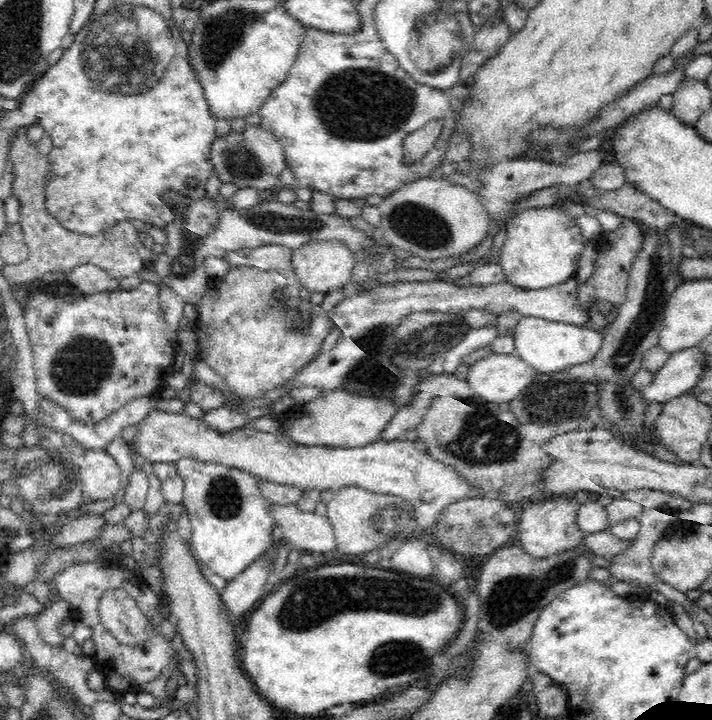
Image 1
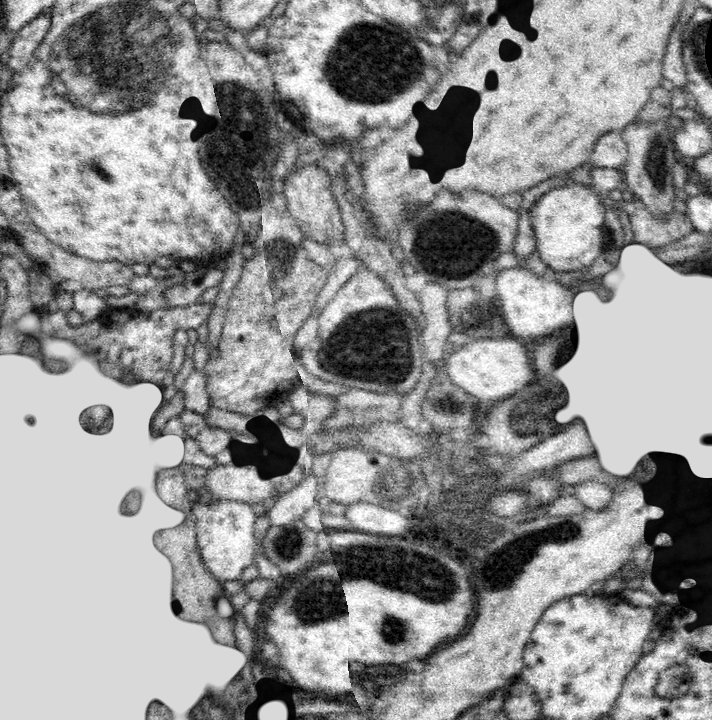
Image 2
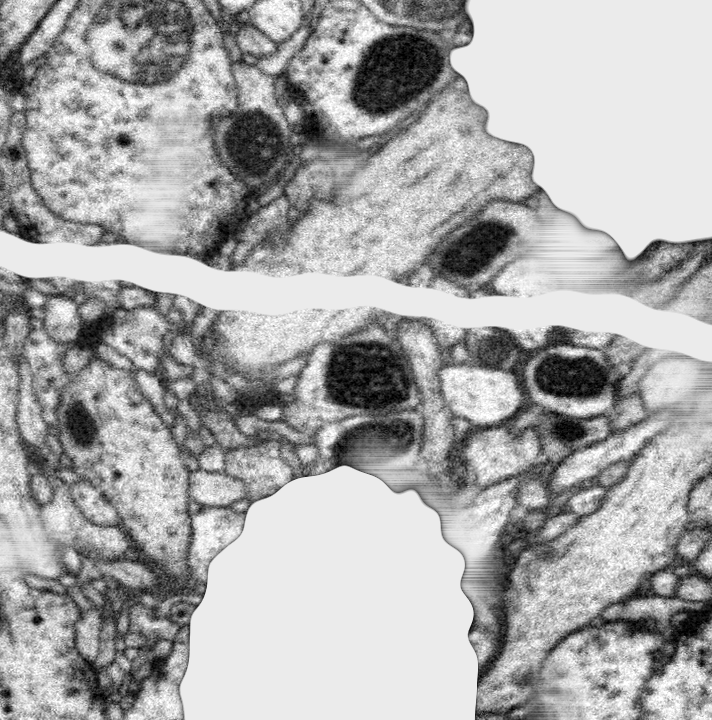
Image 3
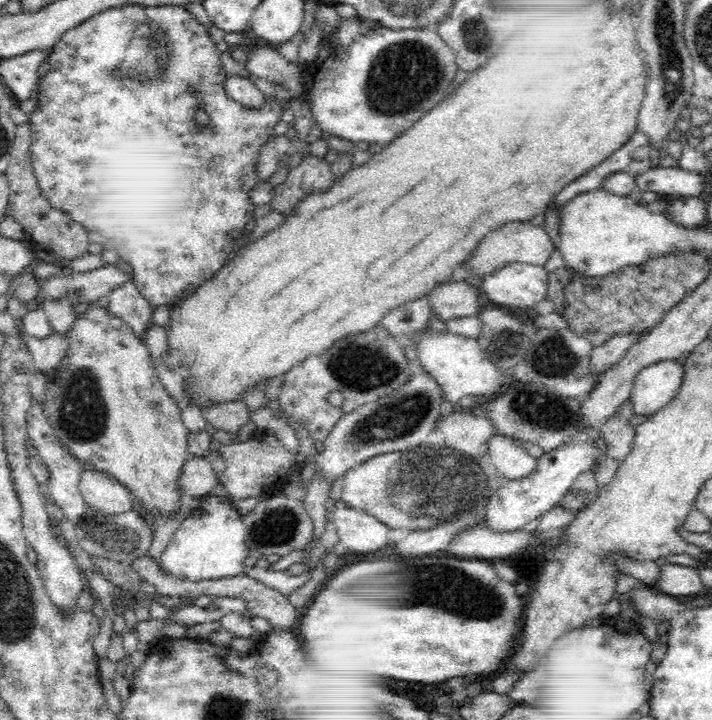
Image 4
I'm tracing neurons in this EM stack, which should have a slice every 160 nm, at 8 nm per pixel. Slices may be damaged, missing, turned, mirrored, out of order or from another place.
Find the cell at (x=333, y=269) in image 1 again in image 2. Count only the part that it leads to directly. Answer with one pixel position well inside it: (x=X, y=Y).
(x=310, y=199)

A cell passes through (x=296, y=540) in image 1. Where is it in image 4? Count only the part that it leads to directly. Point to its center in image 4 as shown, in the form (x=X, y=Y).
(x=198, y=478)

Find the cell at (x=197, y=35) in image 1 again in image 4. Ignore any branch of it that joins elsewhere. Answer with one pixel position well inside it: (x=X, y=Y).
(x=279, y=17)

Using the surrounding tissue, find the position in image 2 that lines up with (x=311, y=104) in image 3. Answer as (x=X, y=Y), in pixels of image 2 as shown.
(x=291, y=74)

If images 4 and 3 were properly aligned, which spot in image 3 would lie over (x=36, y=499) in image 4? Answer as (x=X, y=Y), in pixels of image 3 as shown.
(x=33, y=517)

